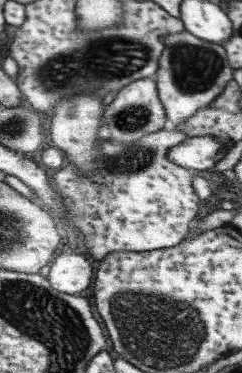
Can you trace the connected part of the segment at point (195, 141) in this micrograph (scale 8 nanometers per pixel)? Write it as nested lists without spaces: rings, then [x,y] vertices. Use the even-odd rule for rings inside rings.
[[[187,137],[169,151],[168,158],[180,167],[204,171],[220,161],[226,151],[216,137]]]

